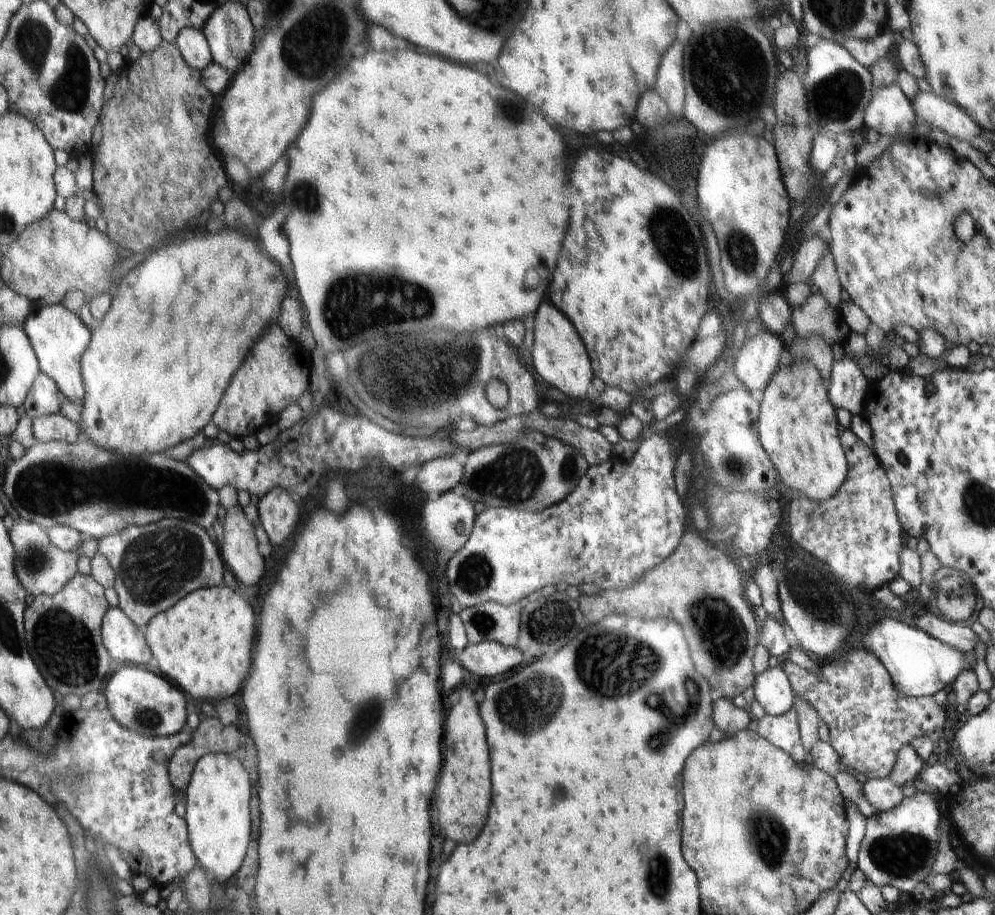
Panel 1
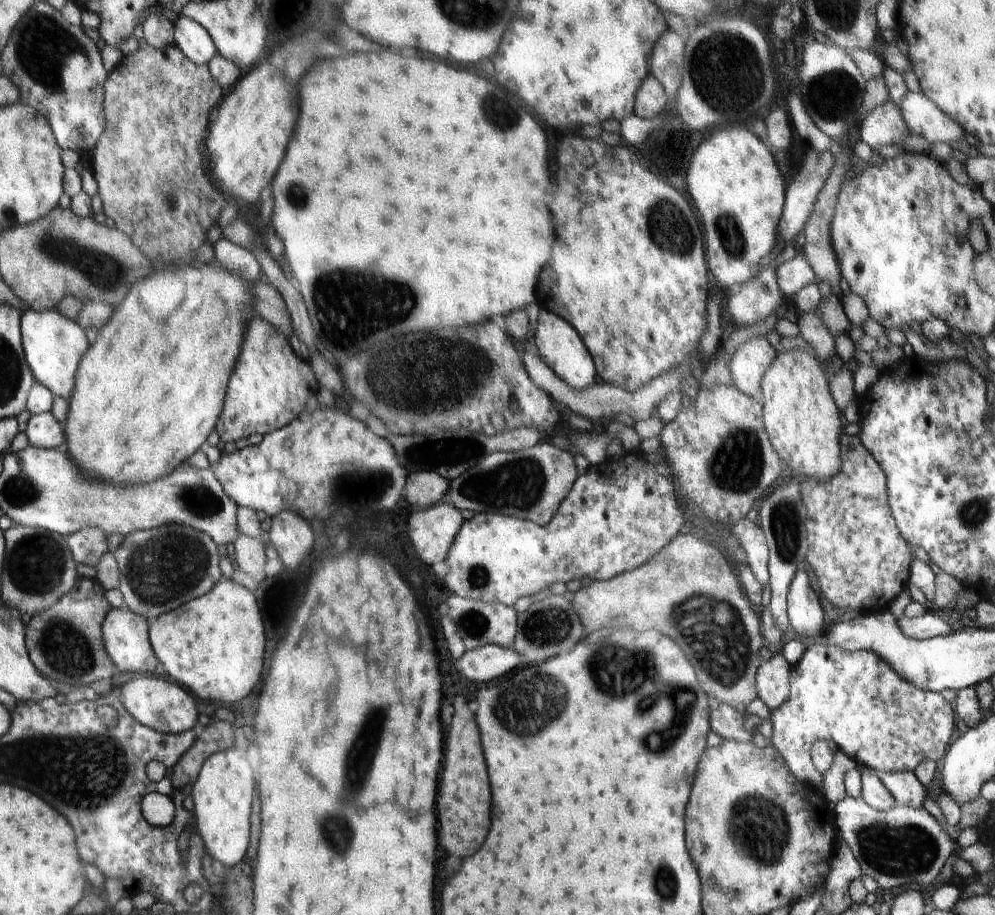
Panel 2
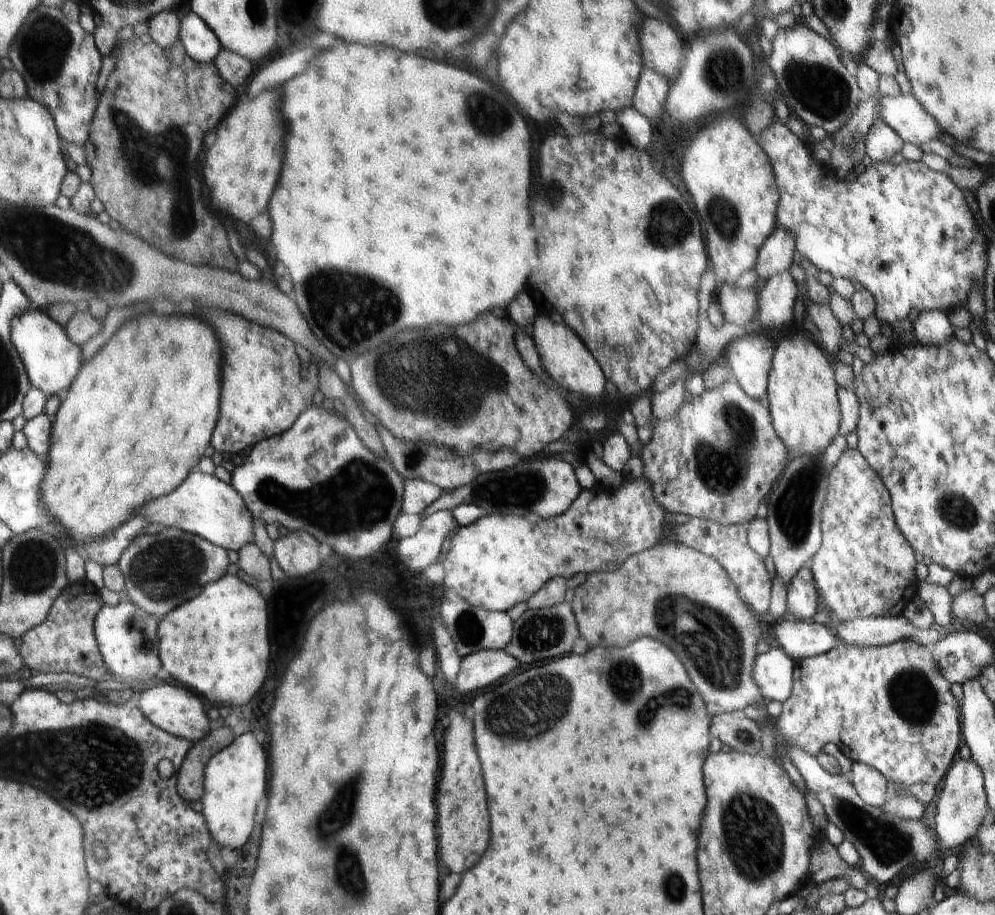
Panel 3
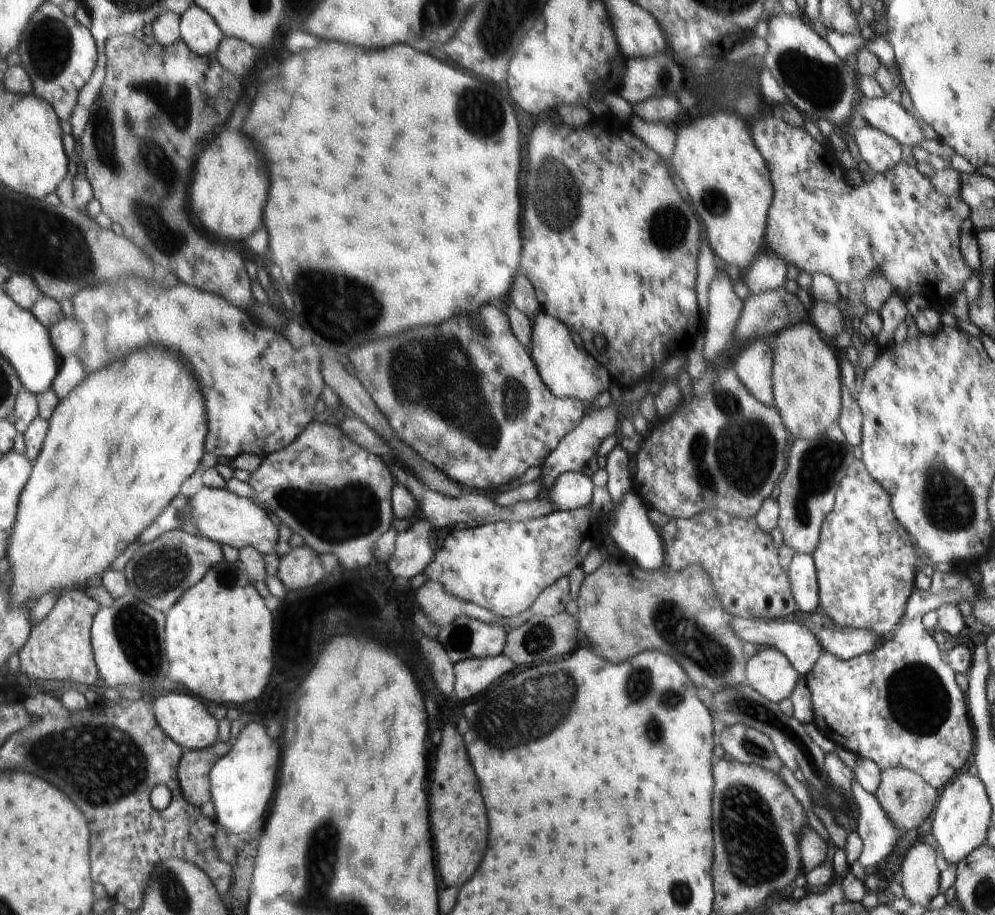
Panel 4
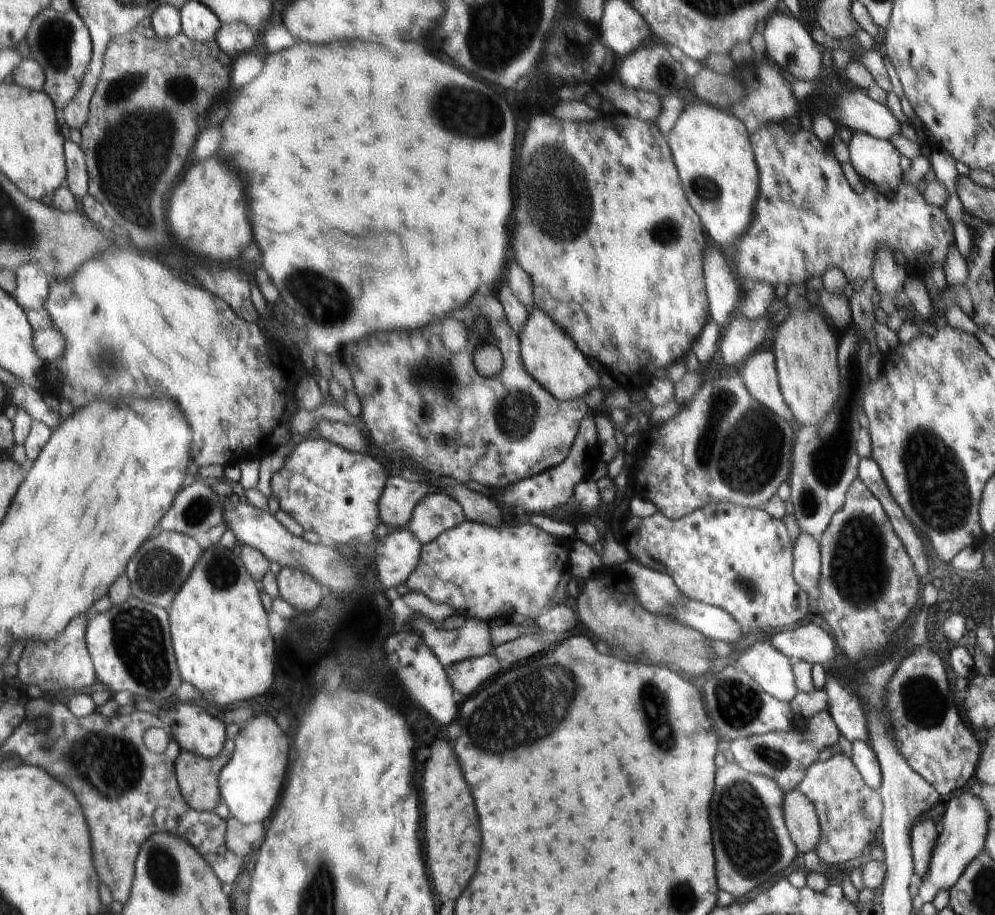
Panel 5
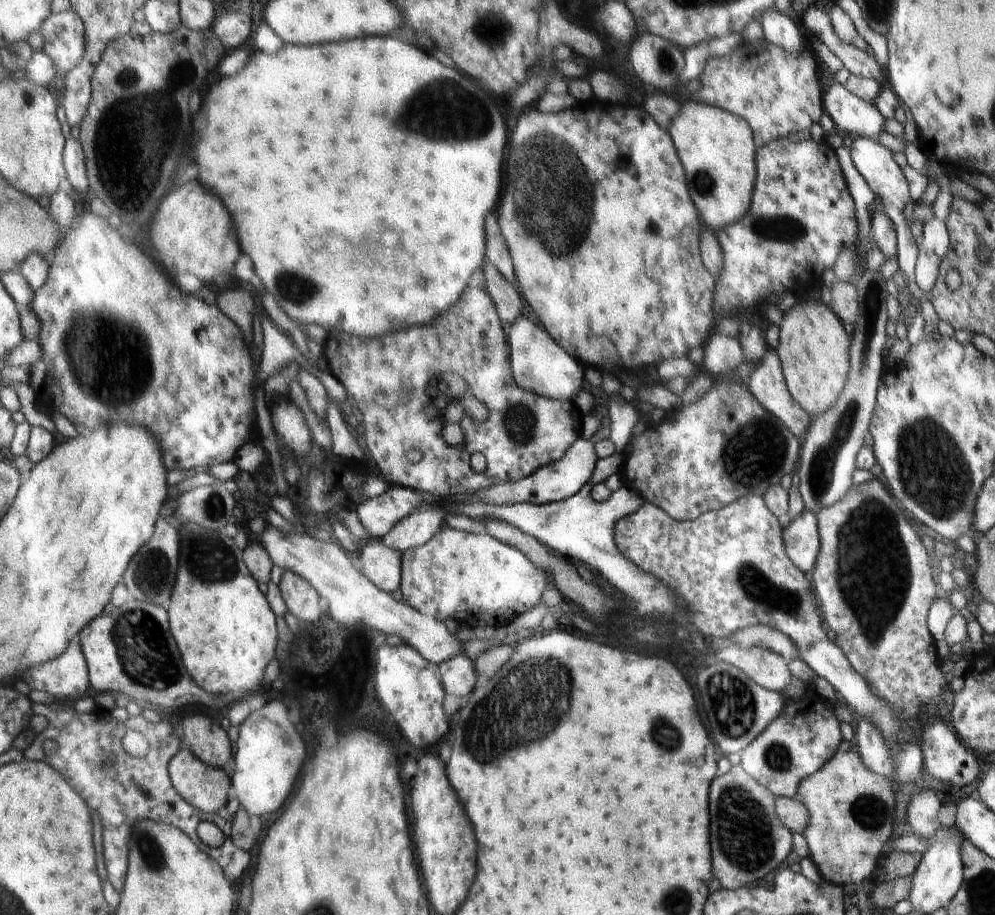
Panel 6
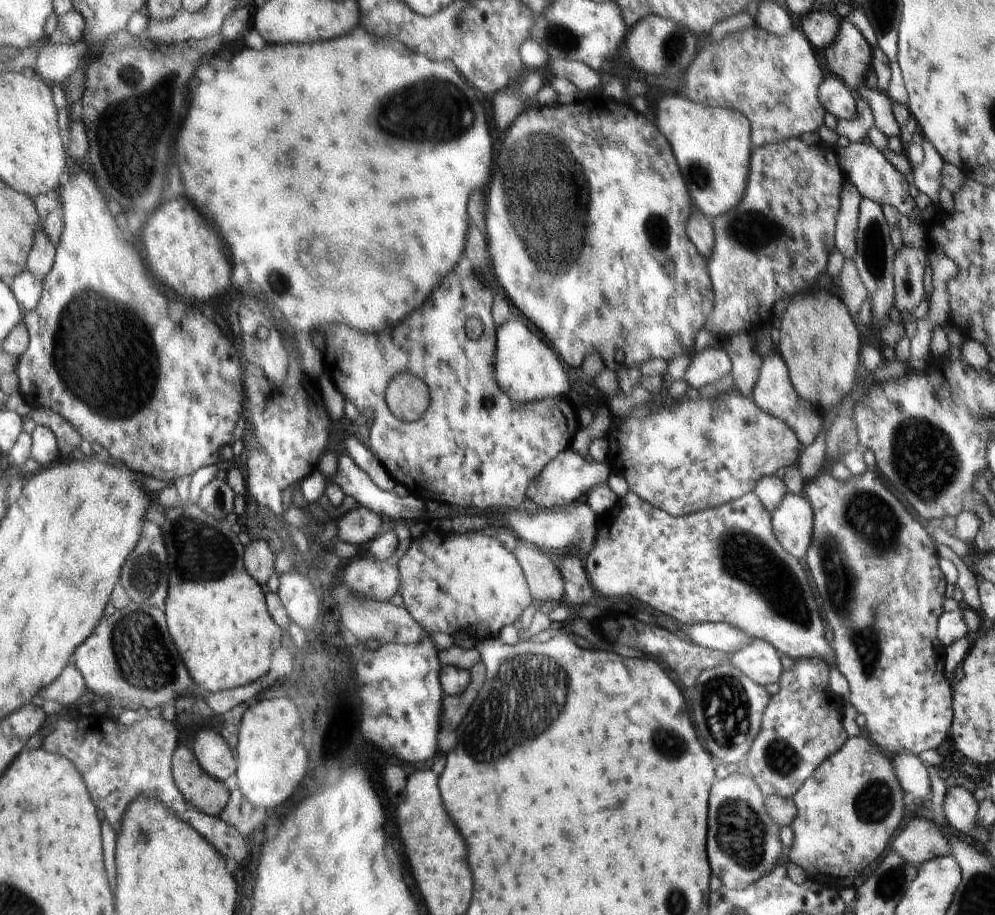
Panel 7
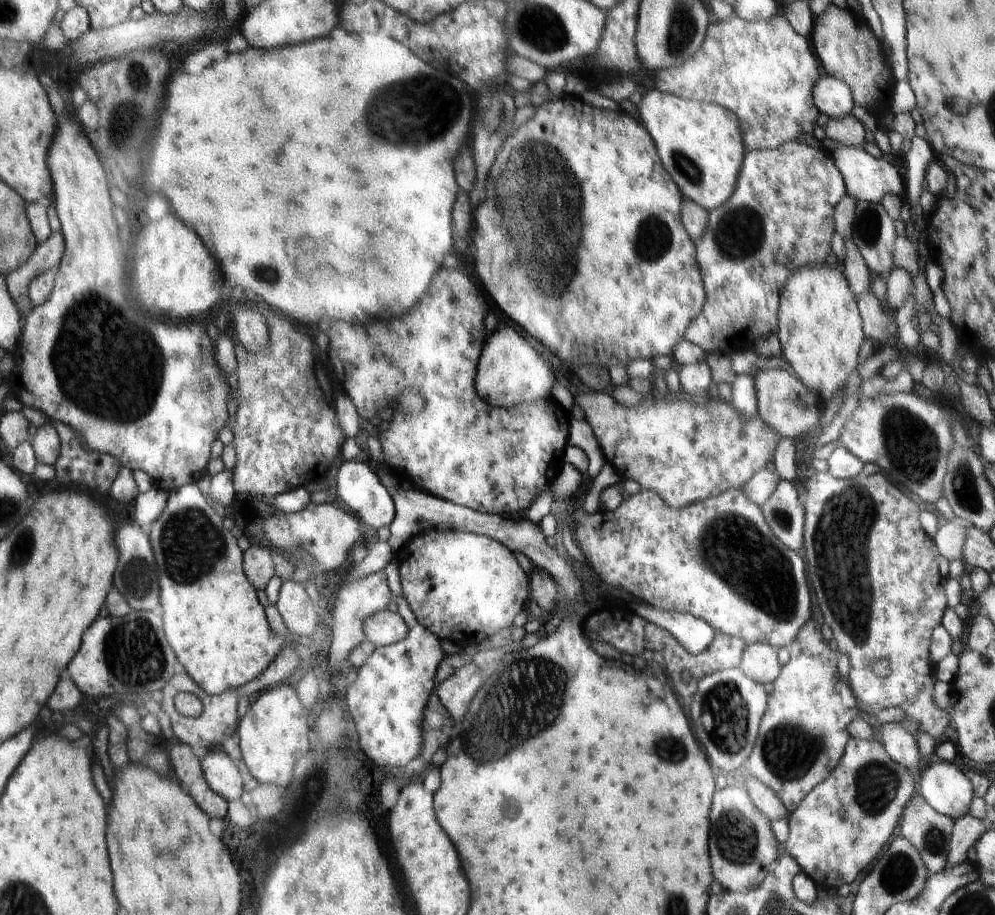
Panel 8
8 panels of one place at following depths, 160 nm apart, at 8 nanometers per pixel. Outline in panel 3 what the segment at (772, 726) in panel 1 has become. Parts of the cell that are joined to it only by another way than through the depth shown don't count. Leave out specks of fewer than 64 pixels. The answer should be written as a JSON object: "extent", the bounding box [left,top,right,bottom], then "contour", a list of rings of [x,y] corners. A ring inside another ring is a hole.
{"extent":[777,639,962,784],"contour":[[[902,639],[883,647],[859,647],[838,641],[824,654],[795,663],[793,689],[783,702],[777,729],[790,748],[801,746],[818,755],[821,746],[834,743],[851,761],[866,763],[890,784],[930,783],[942,781],[949,766],[960,756],[962,726],[959,702],[950,691],[930,648],[914,639]]]}

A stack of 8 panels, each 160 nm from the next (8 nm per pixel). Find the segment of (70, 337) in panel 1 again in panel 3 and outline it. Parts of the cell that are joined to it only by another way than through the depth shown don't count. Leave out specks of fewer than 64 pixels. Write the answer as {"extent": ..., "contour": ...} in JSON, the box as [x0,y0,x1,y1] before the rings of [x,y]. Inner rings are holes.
{"extent":[11,308,81,397],"contour":[[[30,308],[11,320],[11,341],[17,348],[25,366],[31,386],[41,390],[47,397],[68,390],[78,376],[81,362],[81,349],[66,332],[44,310]]]}

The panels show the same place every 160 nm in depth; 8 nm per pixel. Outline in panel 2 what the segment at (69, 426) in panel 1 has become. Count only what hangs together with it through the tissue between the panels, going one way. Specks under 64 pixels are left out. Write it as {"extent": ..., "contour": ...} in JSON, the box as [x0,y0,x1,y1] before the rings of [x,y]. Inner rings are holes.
{"extent":[25,412,66,449],"contour":[[[51,412],[32,415],[25,433],[30,445],[44,449],[65,447],[66,432]]]}

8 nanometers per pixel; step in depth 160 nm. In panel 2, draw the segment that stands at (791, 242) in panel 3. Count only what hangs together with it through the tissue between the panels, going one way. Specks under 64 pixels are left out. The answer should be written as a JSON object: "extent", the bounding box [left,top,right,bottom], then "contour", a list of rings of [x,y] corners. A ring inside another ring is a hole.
{"extent":[773,150,835,256],"contour":[[[806,150],[804,158],[798,162],[796,176],[790,180],[790,184],[787,185],[787,189],[785,190],[785,205],[782,218],[780,218],[779,225],[777,226],[777,240],[773,250],[775,256],[779,255],[787,244],[794,242],[796,236],[805,229],[818,193],[824,186],[834,163],[835,158],[829,150],[822,152]]]}

